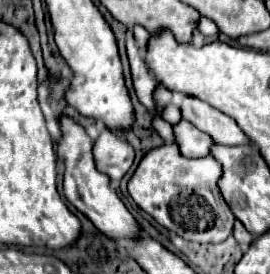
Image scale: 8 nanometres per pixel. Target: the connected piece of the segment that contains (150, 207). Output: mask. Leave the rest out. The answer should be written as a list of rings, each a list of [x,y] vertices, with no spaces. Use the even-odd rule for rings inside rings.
[[[175,143],[161,145],[161,147],[151,149],[149,153],[145,153],[145,157],[139,161],[135,173],[129,179],[129,195],[159,225],[177,233],[179,237],[183,237],[187,241],[195,241],[195,243],[221,243],[231,235],[235,217],[233,217],[231,209],[227,207],[223,195],[217,189],[219,175],[221,175],[221,165],[211,155],[201,157],[201,159],[185,159],[183,155],[179,155]]]

